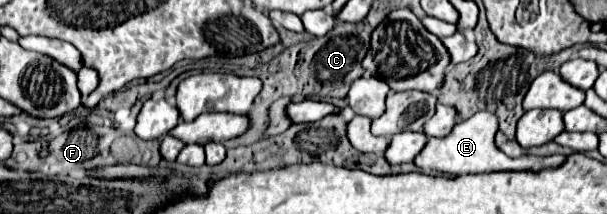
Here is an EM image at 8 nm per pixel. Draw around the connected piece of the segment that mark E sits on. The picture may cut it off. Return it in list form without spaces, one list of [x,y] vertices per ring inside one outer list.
[[[479,111],[467,121],[457,123],[449,135],[427,139],[425,149],[415,157],[415,165],[425,171],[439,171],[449,175],[463,175],[463,173],[491,173],[491,171],[541,171],[547,167],[558,166],[565,162],[567,156],[552,155],[523,155],[523,157],[507,157],[495,147],[495,133],[497,133],[497,117],[489,111]]]

